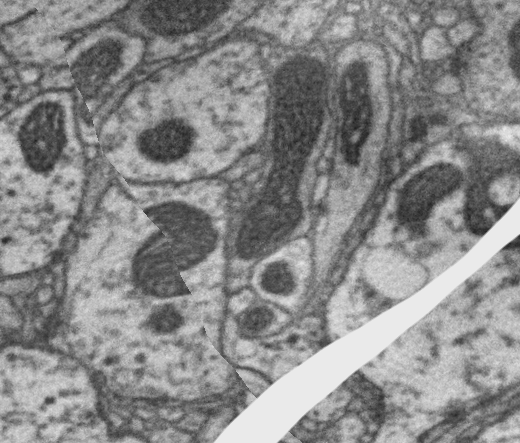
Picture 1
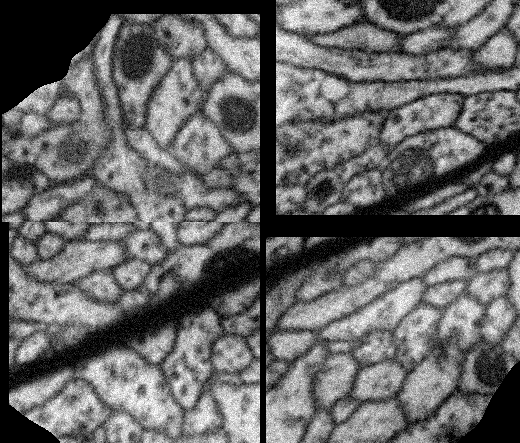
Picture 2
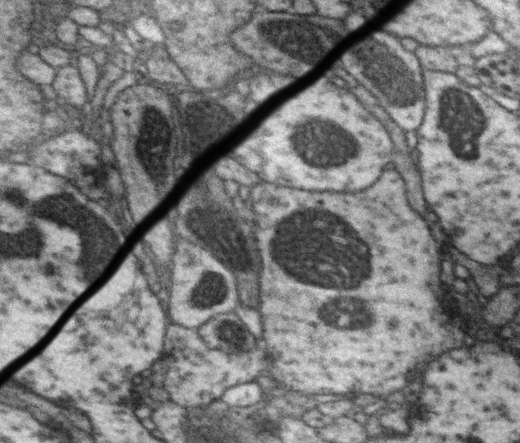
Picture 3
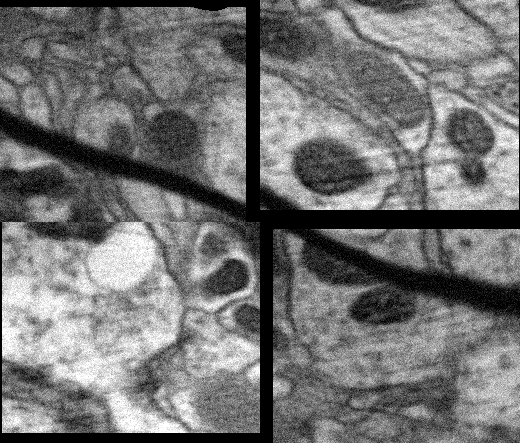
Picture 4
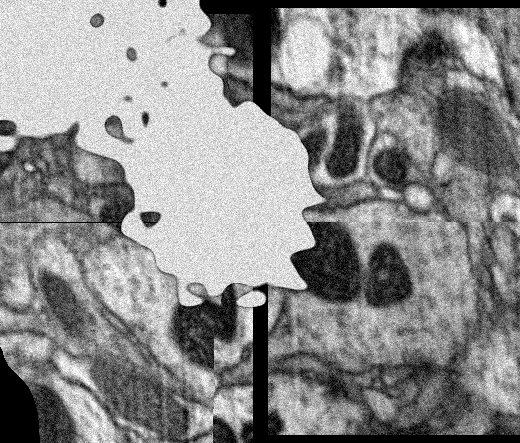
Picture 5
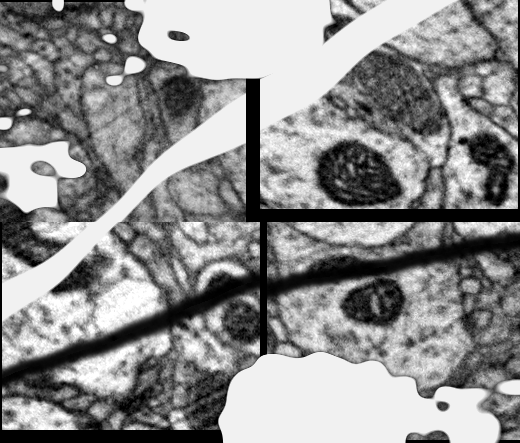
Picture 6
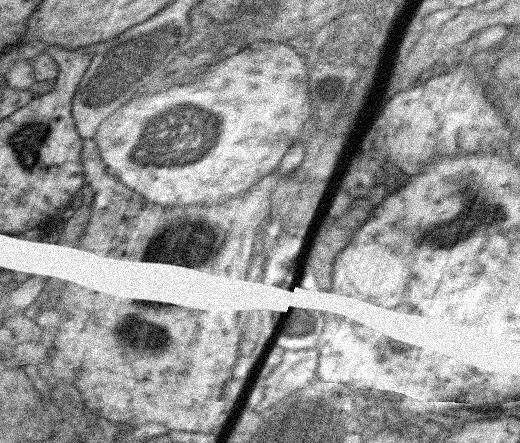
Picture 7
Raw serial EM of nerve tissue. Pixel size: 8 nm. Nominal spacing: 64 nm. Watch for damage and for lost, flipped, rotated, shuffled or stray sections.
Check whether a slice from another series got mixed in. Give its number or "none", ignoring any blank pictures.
2

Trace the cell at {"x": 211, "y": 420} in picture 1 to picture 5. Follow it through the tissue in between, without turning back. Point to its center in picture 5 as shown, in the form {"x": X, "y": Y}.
{"x": 516, "y": 221}

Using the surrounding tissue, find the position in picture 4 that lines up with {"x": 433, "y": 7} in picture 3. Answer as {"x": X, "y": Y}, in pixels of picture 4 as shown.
{"x": 446, "y": 29}

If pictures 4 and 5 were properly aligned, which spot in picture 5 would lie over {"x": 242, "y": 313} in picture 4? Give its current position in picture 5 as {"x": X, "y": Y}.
{"x": 382, "y": 160}

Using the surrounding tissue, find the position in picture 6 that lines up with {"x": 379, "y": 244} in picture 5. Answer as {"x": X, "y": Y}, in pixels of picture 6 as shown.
{"x": 339, "y": 305}

